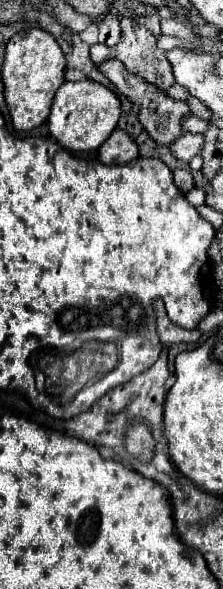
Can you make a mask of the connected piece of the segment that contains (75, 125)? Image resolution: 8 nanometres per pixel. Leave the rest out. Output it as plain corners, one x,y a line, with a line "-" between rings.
66,80
54,96
48,128
50,134
58,140
58,144
62,144
66,150
92,152
98,150
108,140
108,136
116,130
120,112
122,112
120,100
106,86
92,80
80,80
80,82

